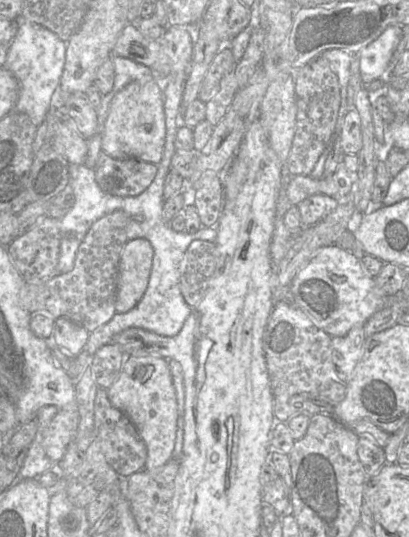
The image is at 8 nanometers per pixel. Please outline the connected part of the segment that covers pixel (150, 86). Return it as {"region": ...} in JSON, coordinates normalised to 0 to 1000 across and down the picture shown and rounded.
{"region":[[[389,145],[325,151],[276,181],[247,264],[257,287],[281,296],[333,294],[384,307],[396,294],[403,255],[401,181]]]}

